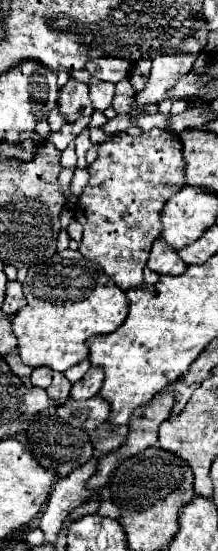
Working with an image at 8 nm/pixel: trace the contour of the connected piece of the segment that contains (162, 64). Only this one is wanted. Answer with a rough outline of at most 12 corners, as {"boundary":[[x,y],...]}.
{"boundary":[[193,54],[157,56],[147,86],[131,110],[165,100],[179,78],[191,72]]}

